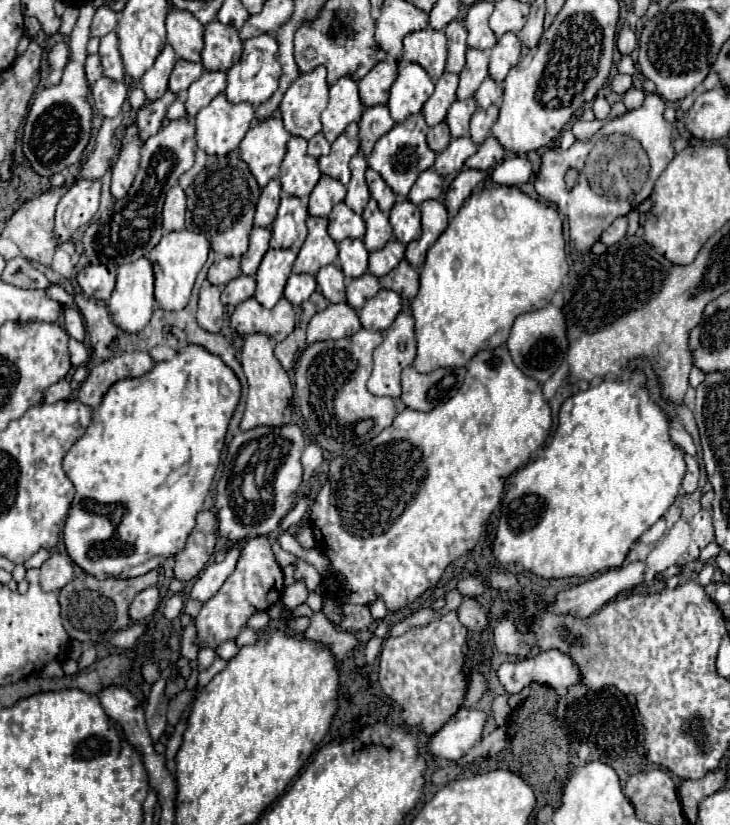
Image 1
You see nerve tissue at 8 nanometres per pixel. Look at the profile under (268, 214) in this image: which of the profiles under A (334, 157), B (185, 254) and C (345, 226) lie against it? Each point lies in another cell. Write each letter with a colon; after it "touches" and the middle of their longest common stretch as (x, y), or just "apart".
A: apart
B: apart
C: apart

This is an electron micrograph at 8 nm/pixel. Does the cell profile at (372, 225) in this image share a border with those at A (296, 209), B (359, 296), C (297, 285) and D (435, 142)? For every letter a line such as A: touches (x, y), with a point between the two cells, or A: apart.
A: apart
B: apart
C: apart
D: apart

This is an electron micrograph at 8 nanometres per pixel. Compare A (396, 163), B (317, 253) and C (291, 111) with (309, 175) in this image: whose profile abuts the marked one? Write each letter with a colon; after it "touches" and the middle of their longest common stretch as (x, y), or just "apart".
A: apart
B: apart
C: touches (300, 136)

